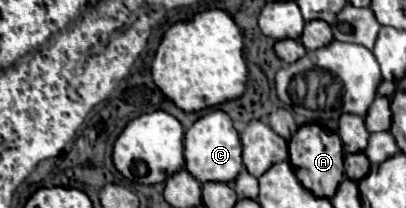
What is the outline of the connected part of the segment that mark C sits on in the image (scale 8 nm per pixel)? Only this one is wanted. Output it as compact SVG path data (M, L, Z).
M214 110L192 124L192 128L184 136L184 160L186 170L198 182L232 182L242 170L242 144L236 128L226 112Z

